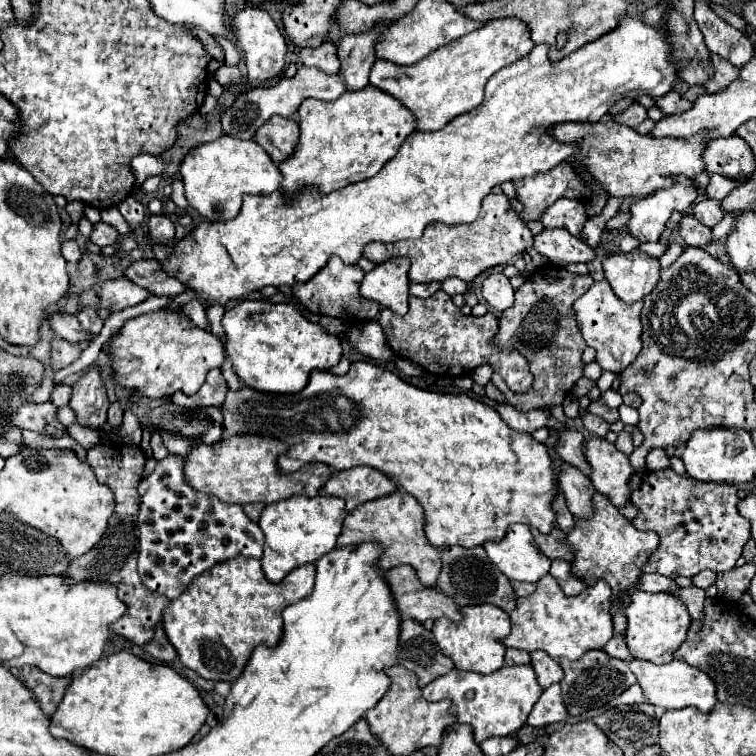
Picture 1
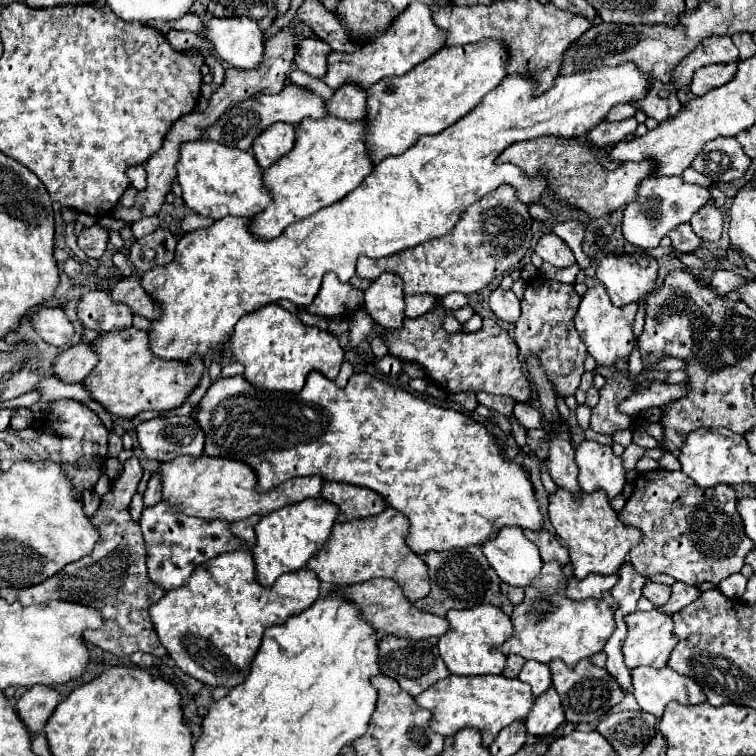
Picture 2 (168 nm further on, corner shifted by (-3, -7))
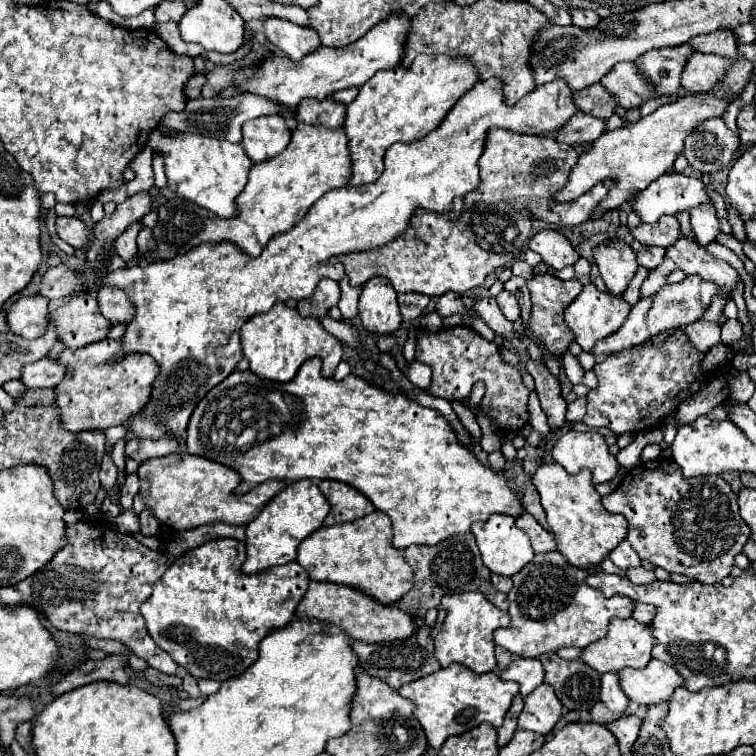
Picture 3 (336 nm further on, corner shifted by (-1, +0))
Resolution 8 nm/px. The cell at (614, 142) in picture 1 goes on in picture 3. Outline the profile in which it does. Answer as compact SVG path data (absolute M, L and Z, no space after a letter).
M492 129L480 165L480 177L482 183L478 189L466 195L466 207L474 203L498 203L498 201L510 201L518 209L530 211L532 217L538 217L542 221L554 223L554 225L580 225L590 219L598 203L608 195L614 181L606 179L594 185L592 191L584 193L576 200L569 203L558 203L554 195L568 183L568 175L572 167L576 165L580 157L580 151L572 145L554 141L552 137L536 137L536 135L522 135L514 131L504 129Z

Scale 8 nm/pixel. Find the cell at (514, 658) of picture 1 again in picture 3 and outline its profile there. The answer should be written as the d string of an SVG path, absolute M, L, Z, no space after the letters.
M496 647L496 659L498 659L498 671L502 673L512 661L514 661L514 655L508 651L508 649L502 649L502 647Z

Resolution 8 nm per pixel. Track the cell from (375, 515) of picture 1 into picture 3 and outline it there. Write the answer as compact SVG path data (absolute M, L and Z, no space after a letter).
M374 511L350 523L320 527L302 541L296 561L314 581L354 585L384 605L396 603L414 587L414 571L406 565L404 555L392 545L392 521L382 511Z

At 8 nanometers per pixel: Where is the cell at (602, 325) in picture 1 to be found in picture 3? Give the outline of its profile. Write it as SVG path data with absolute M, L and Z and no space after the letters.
M586 283L582 293L568 305L568 309L564 311L564 321L566 325L570 327L570 331L574 333L576 337L576 343L584 349L584 351L592 351L594 345L604 339L604 337L610 337L612 333L616 333L622 323L626 321L628 313L630 313L630 303L618 295L614 297L612 293L604 293L604 291L598 291L592 283Z

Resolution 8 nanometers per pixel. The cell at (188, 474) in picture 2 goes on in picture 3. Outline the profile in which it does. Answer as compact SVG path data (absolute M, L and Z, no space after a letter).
M170 453L164 457L148 459L138 469L140 475L140 493L144 497L144 505L152 509L152 513L162 521L176 529L192 529L204 523L224 521L230 525L246 525L250 523L260 509L286 489L288 481L270 479L248 491L246 495L236 495L234 489L240 485L242 477L236 469L230 469L222 463L208 461L204 457L196 457L190 453Z

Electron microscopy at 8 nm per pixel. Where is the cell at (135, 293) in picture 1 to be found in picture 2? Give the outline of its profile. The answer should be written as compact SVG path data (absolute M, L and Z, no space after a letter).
M90 290L82 294L76 306L78 320L84 328L96 330L98 334L118 332L132 326L132 312L124 304L110 300L110 292Z

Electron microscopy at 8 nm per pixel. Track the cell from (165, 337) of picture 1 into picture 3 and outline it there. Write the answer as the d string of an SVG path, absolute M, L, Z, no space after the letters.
M102 339L98 343L90 343L80 349L64 349L64 353L58 357L58 361L62 361L68 367L64 381L56 387L58 389L56 405L60 405L60 413L66 429L76 433L84 429L104 431L106 427L122 425L124 421L128 421L130 417L134 417L146 407L146 403L152 397L154 381L160 375L158 363L152 361L150 355L146 353L126 353L124 357L118 357L118 353L122 353L122 339Z

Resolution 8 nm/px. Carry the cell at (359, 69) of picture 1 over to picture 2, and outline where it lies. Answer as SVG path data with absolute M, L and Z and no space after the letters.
M344 84L326 102L326 114L348 122L362 120L366 112L366 90L356 84Z

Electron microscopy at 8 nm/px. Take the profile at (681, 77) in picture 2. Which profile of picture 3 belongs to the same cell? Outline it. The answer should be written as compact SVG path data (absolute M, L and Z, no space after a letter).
M692 45L652 49L646 53L646 57L642 57L642 61L636 61L636 65L654 83L658 95L674 95L680 87L680 75L684 71L686 59L692 53L696 53Z

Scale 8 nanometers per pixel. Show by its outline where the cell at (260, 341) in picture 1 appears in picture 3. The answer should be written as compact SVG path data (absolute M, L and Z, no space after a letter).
M276 303L270 311L250 317L240 331L242 353L250 361L250 371L262 379L288 383L298 373L300 365L310 357L322 359L322 375L332 377L336 365L342 360L342 343L330 335L318 319L300 317L296 309Z

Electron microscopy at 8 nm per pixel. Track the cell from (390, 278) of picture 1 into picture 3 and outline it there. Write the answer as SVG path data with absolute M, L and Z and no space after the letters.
M372 277L362 285L358 311L362 325L380 335L394 333L402 323L396 291L386 277Z

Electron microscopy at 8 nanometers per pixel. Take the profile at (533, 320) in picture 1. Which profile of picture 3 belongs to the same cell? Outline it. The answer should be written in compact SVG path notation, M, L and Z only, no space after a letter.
M540 273L540 275L534 275L528 281L528 289L530 289L530 297L532 297L532 311L530 311L530 321L528 321L528 327L526 327L524 335L532 343L536 343L544 353L562 361L570 343L574 343L572 331L564 323L564 309L578 297L578 293L582 291L582 283L578 279L562 281L554 275L542 275Z

